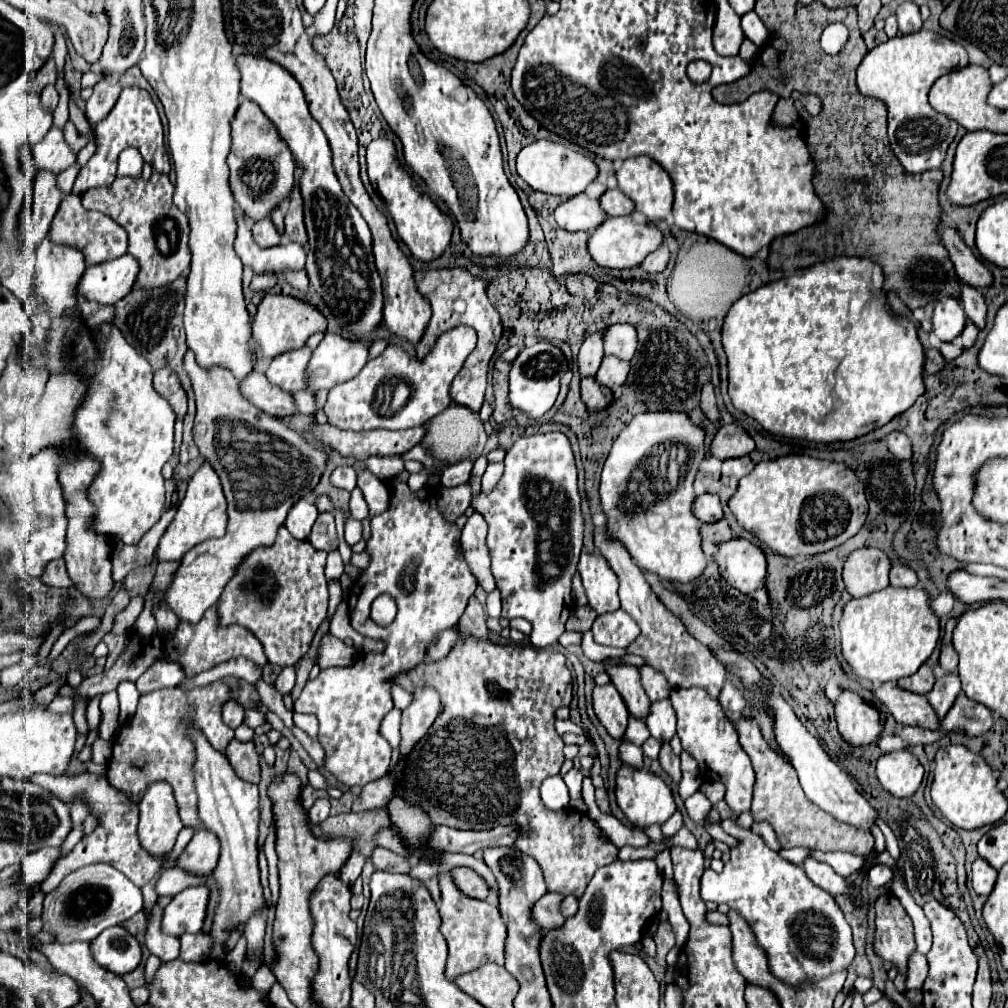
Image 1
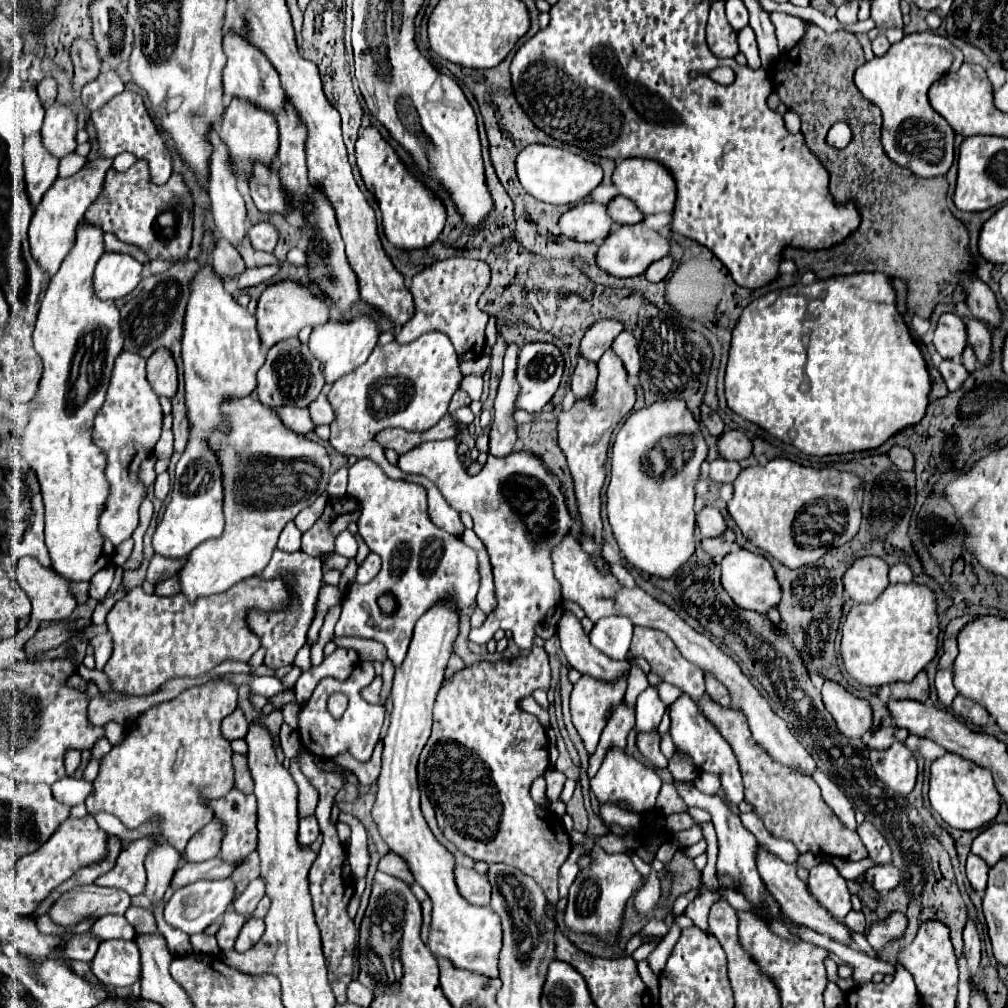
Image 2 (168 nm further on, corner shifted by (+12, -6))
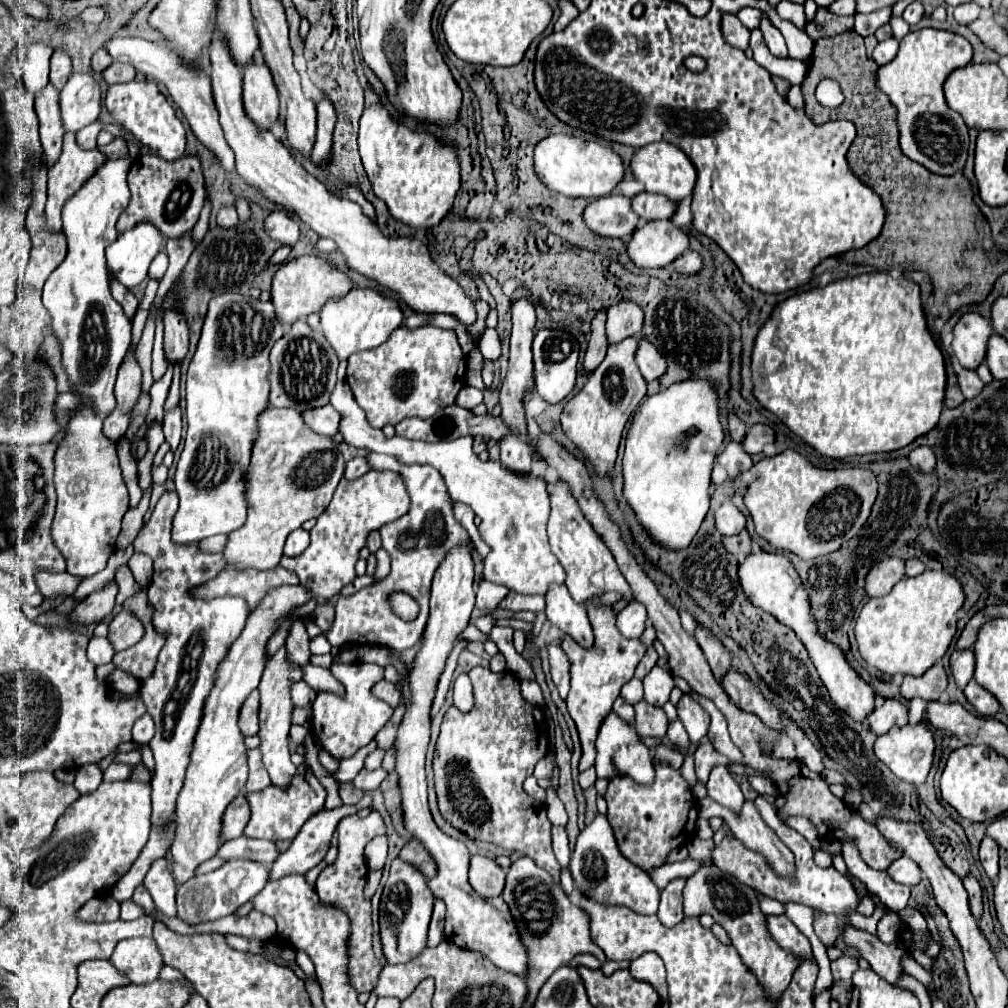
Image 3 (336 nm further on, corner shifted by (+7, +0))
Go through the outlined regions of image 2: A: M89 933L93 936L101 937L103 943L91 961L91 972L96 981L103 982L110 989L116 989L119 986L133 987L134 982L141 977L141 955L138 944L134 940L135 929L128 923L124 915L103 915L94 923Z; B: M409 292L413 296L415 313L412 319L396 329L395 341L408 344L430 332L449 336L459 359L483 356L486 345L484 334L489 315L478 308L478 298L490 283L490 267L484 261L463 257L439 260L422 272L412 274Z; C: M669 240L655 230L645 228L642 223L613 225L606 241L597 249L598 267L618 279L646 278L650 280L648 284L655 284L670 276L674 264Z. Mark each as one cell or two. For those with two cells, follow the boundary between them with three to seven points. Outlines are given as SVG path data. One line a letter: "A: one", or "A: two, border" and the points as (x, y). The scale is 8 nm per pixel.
A: two, border (102, 940), (107, 938), (133, 940)
B: one
C: two, border (669, 255), (654, 261), (642, 273), (642, 277)

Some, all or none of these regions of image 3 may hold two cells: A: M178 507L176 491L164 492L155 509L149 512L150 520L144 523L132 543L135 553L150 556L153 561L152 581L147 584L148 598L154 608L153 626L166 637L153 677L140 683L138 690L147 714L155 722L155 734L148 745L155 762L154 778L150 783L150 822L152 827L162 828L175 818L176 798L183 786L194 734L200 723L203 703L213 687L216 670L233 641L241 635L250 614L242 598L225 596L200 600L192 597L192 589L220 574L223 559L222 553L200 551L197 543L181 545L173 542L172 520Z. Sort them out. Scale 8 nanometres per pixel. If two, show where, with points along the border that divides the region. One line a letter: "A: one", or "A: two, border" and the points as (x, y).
A: one

